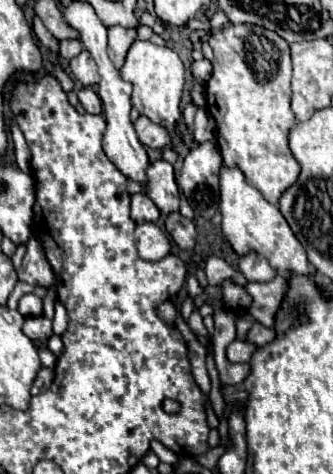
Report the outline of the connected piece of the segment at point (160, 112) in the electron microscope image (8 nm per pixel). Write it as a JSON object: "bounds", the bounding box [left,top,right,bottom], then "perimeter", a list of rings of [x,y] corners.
{"bounds":[120,40,186,130],"perimeter":[[[136,40],[130,46],[128,56],[120,68],[120,76],[134,86],[132,106],[140,114],[148,116],[150,120],[154,120],[156,124],[162,124],[168,130],[172,130],[174,124],[182,118],[180,98],[182,98],[182,88],[184,88],[184,74],[186,74],[184,64],[172,48],[156,46],[148,40],[146,42]]]}

